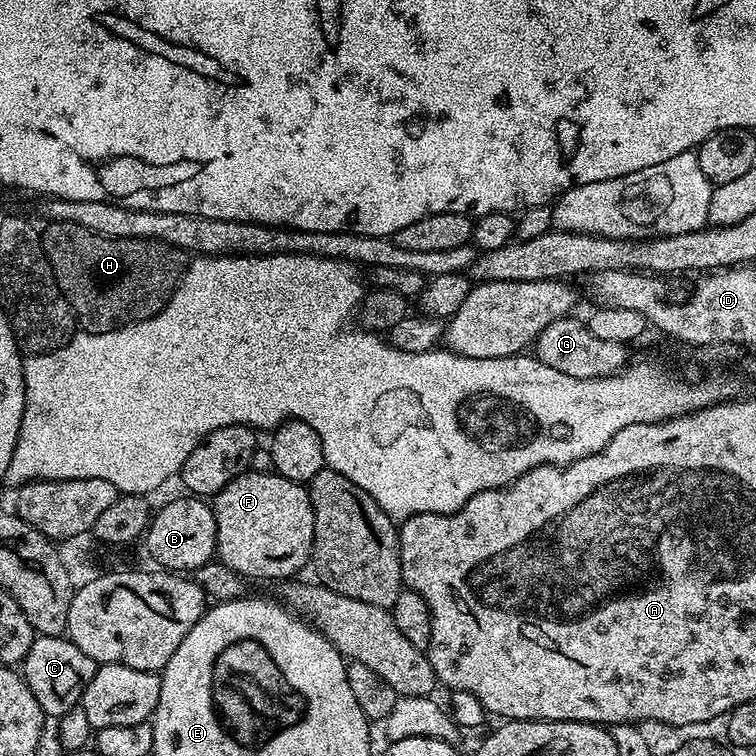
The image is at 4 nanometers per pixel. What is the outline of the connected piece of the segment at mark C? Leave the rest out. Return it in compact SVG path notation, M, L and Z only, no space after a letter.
M37 635L23 658L22 675L30 686L34 698L38 698L38 706L45 717L58 718L79 705L97 667L96 661L82 654L82 650L78 650L78 646L74 646L72 640L64 636Z

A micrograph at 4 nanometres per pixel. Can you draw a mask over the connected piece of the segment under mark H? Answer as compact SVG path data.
M53 220L42 232L42 247L48 264L52 267L60 293L72 307L77 325L85 332L113 332L125 324L136 324L158 315L176 291L184 274L185 257L179 248L164 244L160 240L143 240L129 236L103 236L86 226L74 222Z

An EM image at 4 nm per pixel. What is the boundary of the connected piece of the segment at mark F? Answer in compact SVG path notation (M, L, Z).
M251 470L236 476L214 497L216 513L216 556L223 567L238 575L256 580L283 582L295 577L312 559L314 542L314 510L303 483L277 476L275 471L256 473Z

